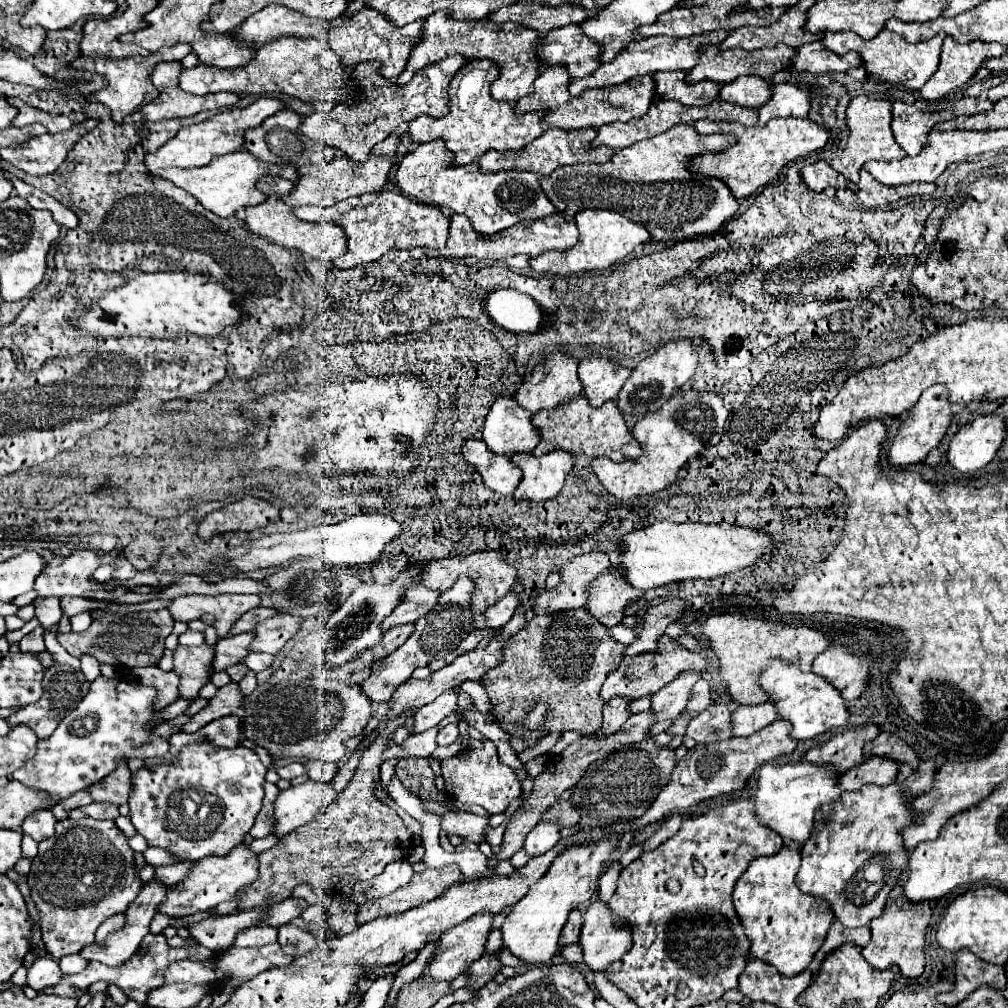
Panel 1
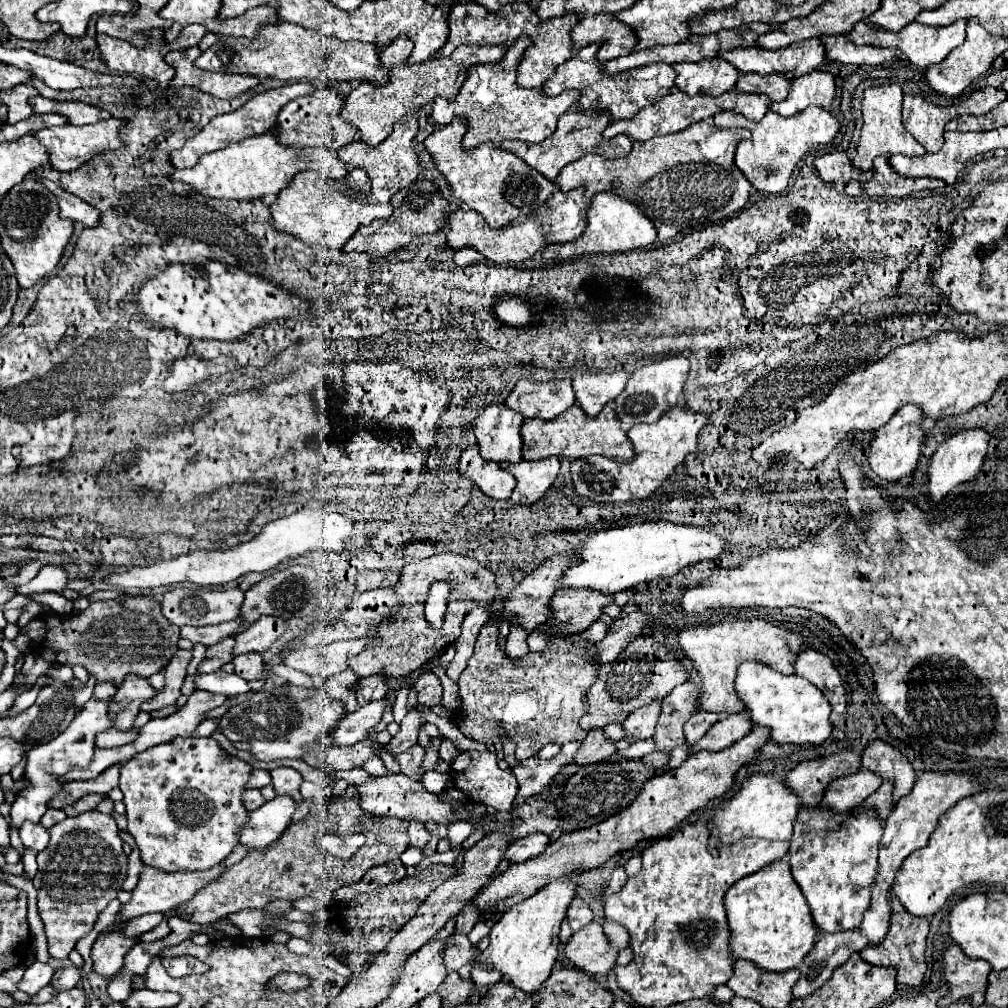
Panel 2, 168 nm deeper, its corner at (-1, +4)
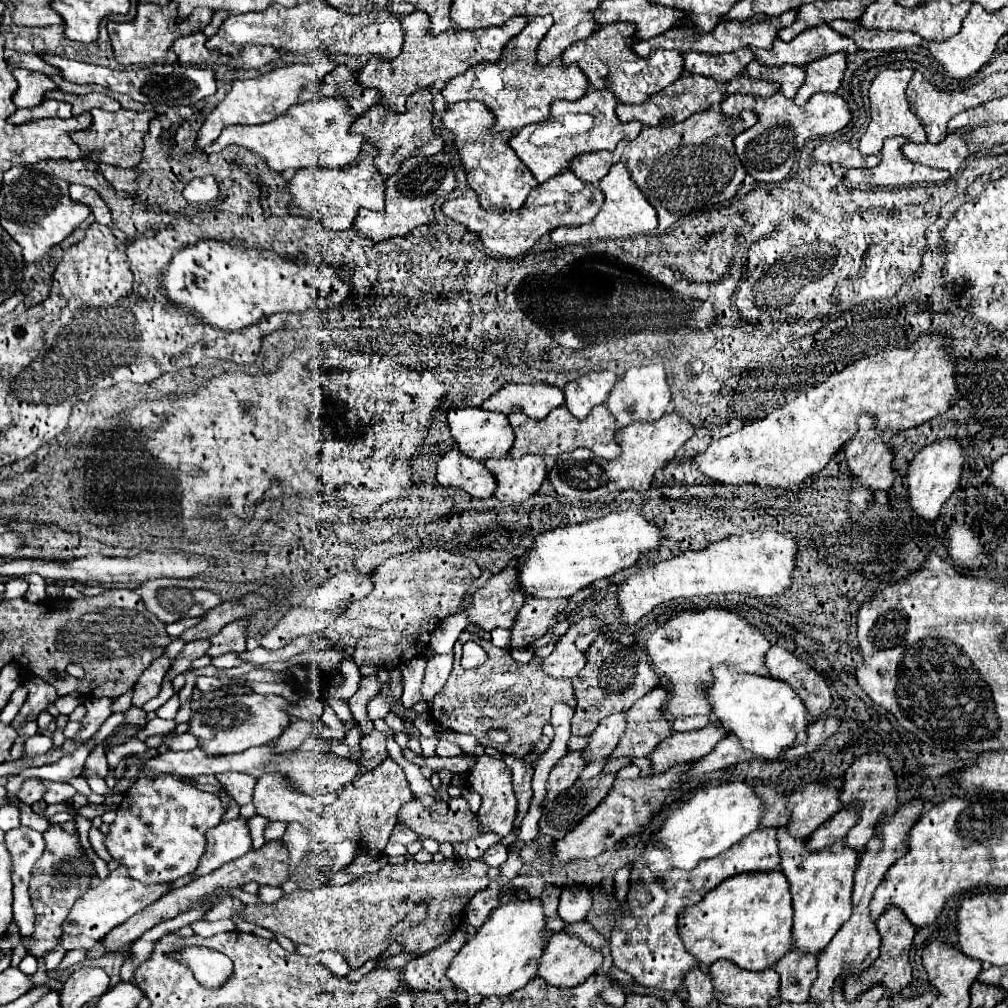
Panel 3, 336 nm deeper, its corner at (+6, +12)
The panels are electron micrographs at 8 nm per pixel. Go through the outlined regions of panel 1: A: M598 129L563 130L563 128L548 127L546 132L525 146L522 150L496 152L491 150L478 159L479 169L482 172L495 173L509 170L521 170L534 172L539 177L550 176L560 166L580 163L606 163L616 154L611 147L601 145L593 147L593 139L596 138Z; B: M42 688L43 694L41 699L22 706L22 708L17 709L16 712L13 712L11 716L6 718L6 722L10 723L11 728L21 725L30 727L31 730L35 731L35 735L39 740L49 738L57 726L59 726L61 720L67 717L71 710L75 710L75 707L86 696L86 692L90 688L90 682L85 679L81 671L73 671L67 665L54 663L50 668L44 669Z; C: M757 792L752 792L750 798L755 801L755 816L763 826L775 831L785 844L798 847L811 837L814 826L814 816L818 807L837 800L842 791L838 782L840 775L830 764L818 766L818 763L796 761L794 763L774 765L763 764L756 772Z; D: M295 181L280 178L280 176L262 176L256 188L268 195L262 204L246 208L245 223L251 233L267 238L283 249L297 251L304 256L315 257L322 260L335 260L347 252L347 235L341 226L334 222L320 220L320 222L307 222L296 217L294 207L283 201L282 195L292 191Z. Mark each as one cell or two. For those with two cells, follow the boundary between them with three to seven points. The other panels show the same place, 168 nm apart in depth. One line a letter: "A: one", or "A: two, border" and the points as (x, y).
A: one
B: one
C: one
D: one

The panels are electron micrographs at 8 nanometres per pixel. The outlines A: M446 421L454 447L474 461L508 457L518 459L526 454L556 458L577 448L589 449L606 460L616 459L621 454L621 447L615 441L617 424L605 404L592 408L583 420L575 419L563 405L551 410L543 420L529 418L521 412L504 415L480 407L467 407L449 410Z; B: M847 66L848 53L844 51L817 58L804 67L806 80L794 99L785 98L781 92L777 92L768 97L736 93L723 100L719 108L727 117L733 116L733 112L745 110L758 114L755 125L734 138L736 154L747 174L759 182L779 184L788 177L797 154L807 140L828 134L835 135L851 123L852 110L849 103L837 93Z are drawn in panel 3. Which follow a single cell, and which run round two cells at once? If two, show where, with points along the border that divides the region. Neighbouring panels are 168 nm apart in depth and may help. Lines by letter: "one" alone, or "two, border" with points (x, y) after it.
A: two, border (507, 415), (506, 420), (513, 432), (513, 441), (508, 449), (508, 456)
B: two, border (836, 93), (819, 91), (814, 93), (803, 104), (798, 104), (794, 99)

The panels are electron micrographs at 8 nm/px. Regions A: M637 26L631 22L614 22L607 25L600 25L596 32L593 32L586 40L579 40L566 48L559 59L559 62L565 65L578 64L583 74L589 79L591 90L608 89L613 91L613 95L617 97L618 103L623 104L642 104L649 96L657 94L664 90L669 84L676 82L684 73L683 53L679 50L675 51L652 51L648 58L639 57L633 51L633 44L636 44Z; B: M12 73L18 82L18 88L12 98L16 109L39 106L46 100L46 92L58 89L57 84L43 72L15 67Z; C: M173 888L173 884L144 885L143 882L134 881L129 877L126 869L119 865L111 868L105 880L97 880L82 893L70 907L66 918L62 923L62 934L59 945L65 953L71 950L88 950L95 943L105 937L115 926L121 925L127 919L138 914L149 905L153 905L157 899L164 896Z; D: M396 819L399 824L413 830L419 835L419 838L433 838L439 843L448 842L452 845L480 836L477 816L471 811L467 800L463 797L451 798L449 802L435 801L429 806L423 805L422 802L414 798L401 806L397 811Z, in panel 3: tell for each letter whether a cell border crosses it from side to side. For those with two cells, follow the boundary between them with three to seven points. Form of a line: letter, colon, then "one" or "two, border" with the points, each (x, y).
A: one
B: one
C: one
D: one

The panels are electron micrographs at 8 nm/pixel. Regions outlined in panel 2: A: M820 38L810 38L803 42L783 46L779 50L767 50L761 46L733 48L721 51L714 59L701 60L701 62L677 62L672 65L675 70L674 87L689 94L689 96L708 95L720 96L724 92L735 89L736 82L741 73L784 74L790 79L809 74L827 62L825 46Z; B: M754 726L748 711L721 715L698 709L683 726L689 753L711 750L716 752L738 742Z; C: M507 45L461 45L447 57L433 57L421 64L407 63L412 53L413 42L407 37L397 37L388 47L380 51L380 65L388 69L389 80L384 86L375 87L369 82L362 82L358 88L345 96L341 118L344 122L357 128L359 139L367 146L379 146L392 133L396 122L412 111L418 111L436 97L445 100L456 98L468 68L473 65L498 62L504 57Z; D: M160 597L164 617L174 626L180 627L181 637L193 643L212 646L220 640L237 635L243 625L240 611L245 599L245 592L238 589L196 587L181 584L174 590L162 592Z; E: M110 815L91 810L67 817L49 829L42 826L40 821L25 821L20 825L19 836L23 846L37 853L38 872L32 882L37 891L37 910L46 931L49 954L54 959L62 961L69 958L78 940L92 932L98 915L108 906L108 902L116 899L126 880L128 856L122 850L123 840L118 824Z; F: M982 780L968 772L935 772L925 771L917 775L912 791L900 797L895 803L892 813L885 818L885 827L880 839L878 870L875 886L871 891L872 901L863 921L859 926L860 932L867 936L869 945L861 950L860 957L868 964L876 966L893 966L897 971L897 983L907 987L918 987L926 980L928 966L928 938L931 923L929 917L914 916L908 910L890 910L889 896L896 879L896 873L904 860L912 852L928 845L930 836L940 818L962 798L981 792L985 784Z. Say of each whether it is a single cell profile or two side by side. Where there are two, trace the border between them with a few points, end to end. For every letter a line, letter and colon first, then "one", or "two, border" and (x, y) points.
A: two, border (717, 56), (719, 59), (728, 61), (740, 73)
B: two, border (724, 716), (718, 719), (700, 739), (689, 746)
C: one
D: two, border (240, 617), (213, 625), (182, 625), (180, 627)
E: two, border (49, 829), (49, 839), (45, 846), (37, 853)
F: two, border (892, 910), (889, 915), (889, 926), (884, 937), (877, 943), (869, 945)

